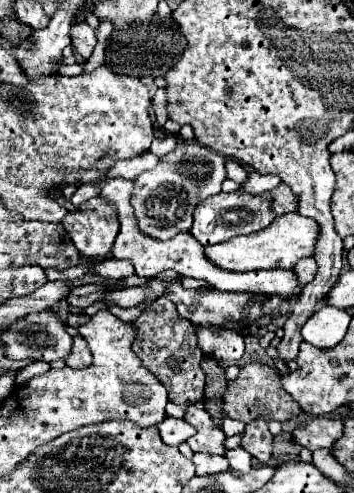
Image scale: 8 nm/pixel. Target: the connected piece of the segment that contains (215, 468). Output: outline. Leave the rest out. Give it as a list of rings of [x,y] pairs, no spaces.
[[[193,454],[193,464],[197,468],[197,476],[215,474],[229,468],[225,456],[219,456],[219,454]]]

